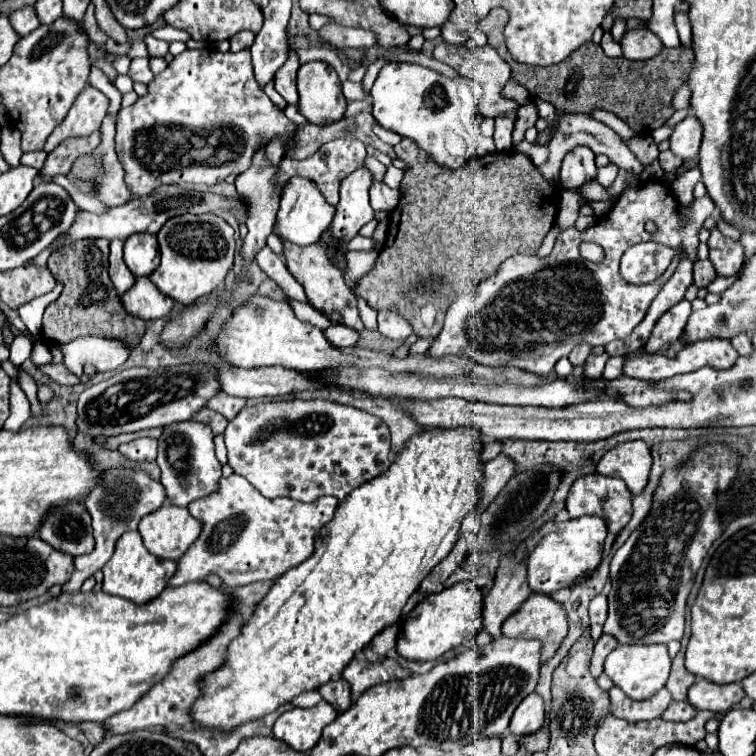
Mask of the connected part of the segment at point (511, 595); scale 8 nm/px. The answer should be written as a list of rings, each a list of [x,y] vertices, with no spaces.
[[[514,549],[508,553],[498,571],[496,581],[484,599],[484,631],[498,639],[502,635],[502,623],[530,597],[530,587],[526,583],[526,565],[514,561]]]

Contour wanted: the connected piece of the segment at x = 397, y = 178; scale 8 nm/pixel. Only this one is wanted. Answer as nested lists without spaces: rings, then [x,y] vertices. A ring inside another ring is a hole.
[[[390,165],[387,167],[385,176],[384,176],[384,183],[386,183],[389,187],[398,189],[401,181],[404,176],[404,171]]]

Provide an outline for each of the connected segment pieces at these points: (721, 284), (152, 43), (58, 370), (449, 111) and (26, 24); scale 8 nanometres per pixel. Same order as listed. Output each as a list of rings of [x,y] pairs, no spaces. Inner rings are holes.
[[[740,273],[732,275],[732,277],[716,277],[716,279],[710,283],[708,291],[710,291],[710,293],[724,293],[728,287],[732,287],[732,283],[734,283],[738,277],[740,277]]]
[[[146,35],[146,37],[144,37],[144,43],[146,43],[146,47],[148,47],[150,57],[164,57],[164,55],[168,53],[168,43],[166,43],[166,41],[158,41],[158,39],[154,39],[152,35]]]
[[[46,363],[46,365],[38,365],[38,369],[48,375],[52,381],[60,383],[60,385],[76,385],[80,383],[80,379],[76,375],[72,375],[64,365],[54,365],[54,363]]]
[[[390,61],[380,69],[378,79],[370,89],[370,97],[372,117],[378,125],[412,139],[434,163],[440,163],[442,167],[462,169],[468,165],[476,151],[476,139],[468,137],[460,119],[456,117],[460,103],[456,95],[456,81],[416,63]]]
[[[24,7],[24,9],[16,11],[16,13],[12,13],[12,15],[10,15],[10,23],[12,23],[14,31],[16,31],[20,37],[28,35],[30,31],[34,31],[34,29],[40,25],[38,19],[36,19],[36,15],[34,15],[34,7]]]

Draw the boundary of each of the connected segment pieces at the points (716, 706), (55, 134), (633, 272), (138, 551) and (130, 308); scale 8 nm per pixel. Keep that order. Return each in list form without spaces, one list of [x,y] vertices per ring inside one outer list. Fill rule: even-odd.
[[[696,679],[696,683],[688,689],[688,703],[696,709],[728,711],[734,705],[738,705],[744,695],[746,693],[740,683],[716,685],[706,679]]]
[[[88,83],[88,87],[76,97],[76,103],[70,107],[64,121],[56,127],[56,131],[52,131],[50,139],[44,145],[44,151],[50,153],[54,147],[58,147],[60,141],[68,137],[90,135],[100,127],[106,111],[108,111],[108,97]]]
[[[638,243],[624,253],[620,273],[628,283],[652,283],[678,254],[678,251],[660,243]]]
[[[138,531],[124,533],[118,543],[112,559],[104,565],[104,591],[110,595],[118,595],[124,599],[130,599],[134,603],[146,603],[162,593],[164,587],[168,587],[168,581],[176,573],[176,563],[168,559],[160,559],[152,555],[140,539]]]
[[[142,277],[136,279],[132,289],[124,295],[122,305],[134,317],[140,317],[144,321],[156,321],[170,315],[174,301],[160,289],[156,289],[148,277]]]

